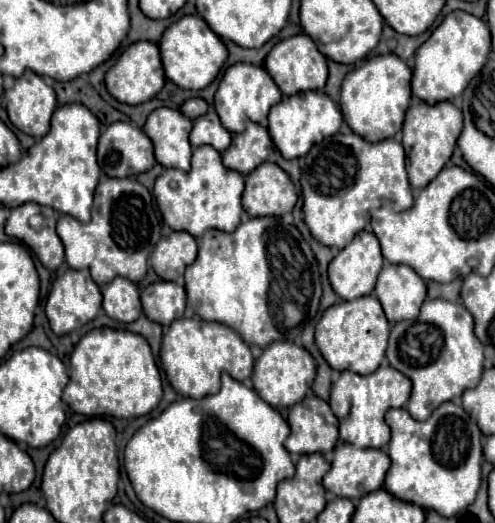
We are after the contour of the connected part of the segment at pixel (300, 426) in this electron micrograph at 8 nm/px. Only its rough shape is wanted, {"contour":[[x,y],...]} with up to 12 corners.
{"contour":[[316,395],[288,413],[290,453],[336,447],[338,419]]}

